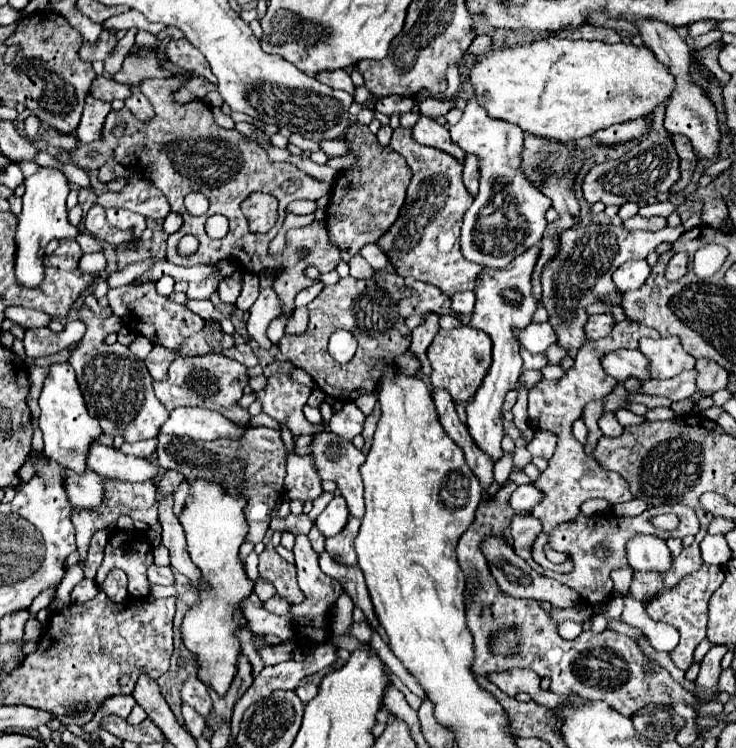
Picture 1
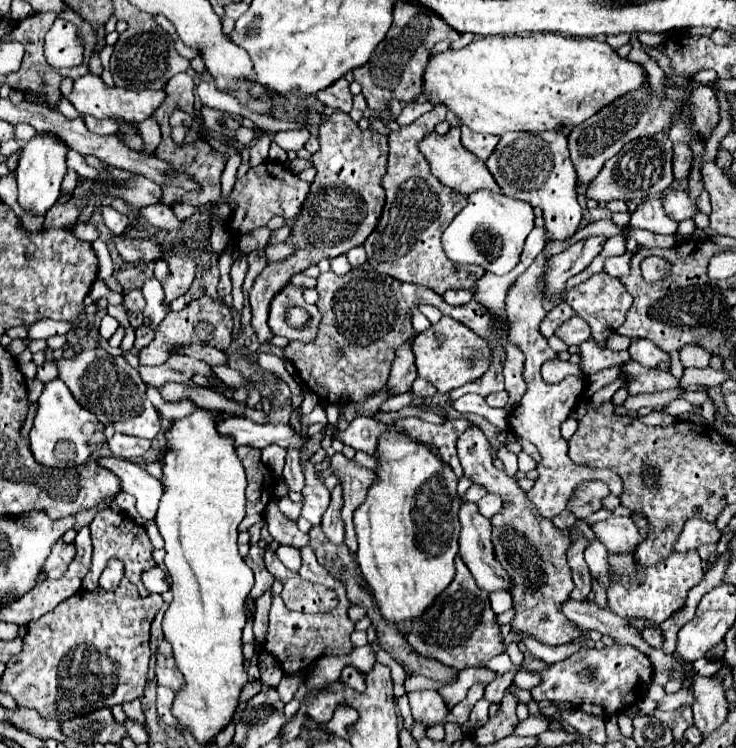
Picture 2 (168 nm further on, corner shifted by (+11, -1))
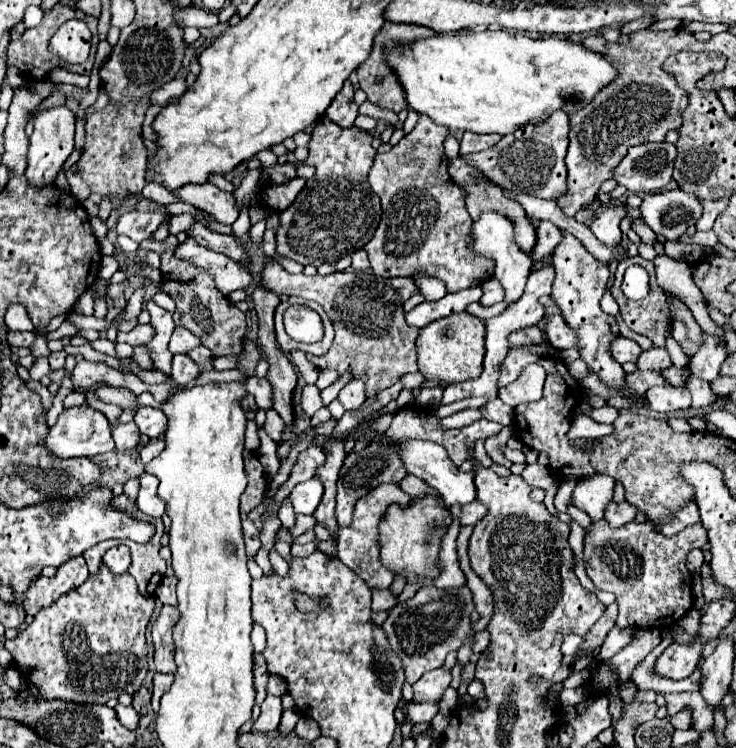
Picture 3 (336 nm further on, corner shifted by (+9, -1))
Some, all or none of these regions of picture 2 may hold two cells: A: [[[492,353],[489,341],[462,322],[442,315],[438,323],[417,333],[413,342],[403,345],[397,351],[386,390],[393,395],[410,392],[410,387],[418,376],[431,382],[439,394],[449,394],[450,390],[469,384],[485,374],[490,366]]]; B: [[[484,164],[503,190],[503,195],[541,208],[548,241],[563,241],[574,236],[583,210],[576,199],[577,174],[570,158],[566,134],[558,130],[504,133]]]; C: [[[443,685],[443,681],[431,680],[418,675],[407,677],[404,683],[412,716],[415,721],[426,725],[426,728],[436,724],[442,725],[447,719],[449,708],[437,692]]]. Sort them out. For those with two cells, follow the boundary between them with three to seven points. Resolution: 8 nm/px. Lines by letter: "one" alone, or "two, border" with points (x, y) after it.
A: two, border (412, 342), (410, 349), (414, 356), (414, 365), (418, 375)
B: one
C: two, border (436, 690), (432, 688), (416, 688), (408, 693)

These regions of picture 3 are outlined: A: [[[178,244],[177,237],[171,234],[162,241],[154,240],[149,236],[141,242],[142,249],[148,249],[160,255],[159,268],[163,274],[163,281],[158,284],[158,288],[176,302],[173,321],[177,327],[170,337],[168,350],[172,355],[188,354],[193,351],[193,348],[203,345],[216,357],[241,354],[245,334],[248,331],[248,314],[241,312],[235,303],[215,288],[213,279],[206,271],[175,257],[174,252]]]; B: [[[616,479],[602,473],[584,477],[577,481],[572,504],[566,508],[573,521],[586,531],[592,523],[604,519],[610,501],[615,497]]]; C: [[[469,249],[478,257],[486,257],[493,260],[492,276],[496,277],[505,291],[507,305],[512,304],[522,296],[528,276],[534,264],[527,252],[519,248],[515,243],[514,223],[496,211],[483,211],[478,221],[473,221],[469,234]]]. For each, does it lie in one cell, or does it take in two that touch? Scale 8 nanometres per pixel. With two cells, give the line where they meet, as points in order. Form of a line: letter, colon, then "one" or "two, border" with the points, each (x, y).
A: two, border (177, 327), (186, 327), (201, 344)
B: two, border (572, 504), (584, 510), (592, 522)
C: one

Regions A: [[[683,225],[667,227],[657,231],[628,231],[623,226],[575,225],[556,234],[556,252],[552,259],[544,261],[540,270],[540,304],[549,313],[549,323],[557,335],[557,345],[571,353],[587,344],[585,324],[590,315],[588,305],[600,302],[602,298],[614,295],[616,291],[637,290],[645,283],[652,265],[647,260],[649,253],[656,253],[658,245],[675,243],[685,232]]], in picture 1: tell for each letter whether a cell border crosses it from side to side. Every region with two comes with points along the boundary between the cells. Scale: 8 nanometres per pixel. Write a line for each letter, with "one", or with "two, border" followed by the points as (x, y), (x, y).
A: two, border (646, 260), (631, 259), (626, 261), (612, 274), (613, 285), (617, 290)

